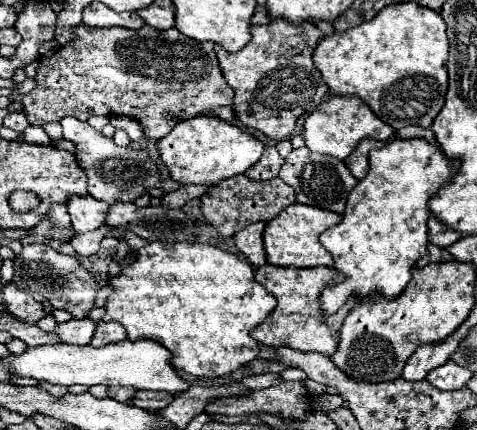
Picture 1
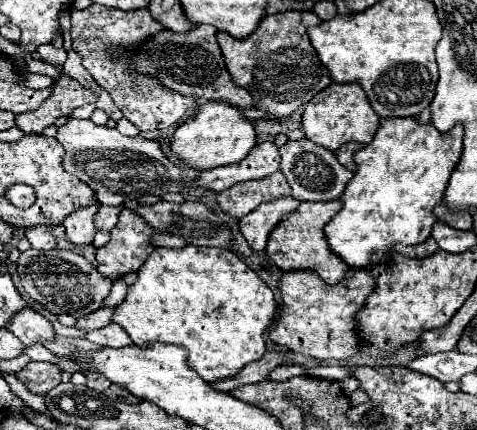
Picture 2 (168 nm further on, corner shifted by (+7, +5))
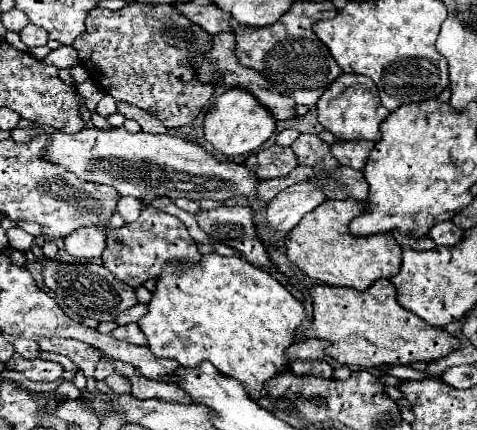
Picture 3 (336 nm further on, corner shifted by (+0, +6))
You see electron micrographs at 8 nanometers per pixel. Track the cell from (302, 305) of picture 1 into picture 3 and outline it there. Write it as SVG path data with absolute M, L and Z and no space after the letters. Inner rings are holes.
M388 279L374 281L366 291L318 283L310 287L310 297L314 317L312 325L304 331L304 335L328 341L330 345L326 347L326 357L334 359L340 365L360 365L370 369L382 363L430 363L446 357L450 351L460 347L460 343L444 329L432 327L414 313L400 307L396 301L396 287Z

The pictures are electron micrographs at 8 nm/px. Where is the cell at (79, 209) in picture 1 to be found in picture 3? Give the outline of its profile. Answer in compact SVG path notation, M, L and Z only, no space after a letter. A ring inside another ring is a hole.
M100 225L76 229L64 239L64 249L78 259L100 257L106 247L106 229Z

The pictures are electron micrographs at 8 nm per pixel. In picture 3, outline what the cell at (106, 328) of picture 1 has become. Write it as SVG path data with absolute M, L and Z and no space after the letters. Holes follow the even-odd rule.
M128 323L128 325L116 327L110 335L116 337L116 339L120 339L120 341L134 343L134 345L144 345L146 343L146 337L144 337L144 333L140 331L140 327L136 323Z

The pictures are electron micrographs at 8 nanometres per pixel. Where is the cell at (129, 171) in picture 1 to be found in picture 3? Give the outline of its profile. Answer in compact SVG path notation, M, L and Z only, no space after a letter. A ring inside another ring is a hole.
M86 127L80 133L56 131L50 135L46 159L58 163L84 181L102 183L114 187L122 197L132 195L142 199L146 195L170 197L170 199L216 199L226 201L232 197L256 197L258 179L234 161L220 163L210 157L202 147L172 135L152 133L128 133L124 127L96 129Z

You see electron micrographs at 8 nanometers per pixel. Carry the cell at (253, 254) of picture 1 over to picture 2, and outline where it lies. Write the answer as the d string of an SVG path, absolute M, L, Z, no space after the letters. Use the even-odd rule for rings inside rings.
M291 196L277 198L277 200L271 200L271 202L265 202L265 204L257 206L253 212L243 216L241 218L241 232L243 232L245 240L249 242L249 246L255 252L265 250L265 244L267 244L273 228L283 218L287 218L291 212L295 212L299 204L301 202L291 198Z

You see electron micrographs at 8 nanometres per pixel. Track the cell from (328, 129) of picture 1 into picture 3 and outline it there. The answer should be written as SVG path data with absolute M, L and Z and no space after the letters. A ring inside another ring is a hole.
M340 75L320 97L316 103L318 121L324 129L328 129L338 141L352 141L352 139L370 139L380 141L380 123L388 117L388 109L380 105L378 89L364 75Z

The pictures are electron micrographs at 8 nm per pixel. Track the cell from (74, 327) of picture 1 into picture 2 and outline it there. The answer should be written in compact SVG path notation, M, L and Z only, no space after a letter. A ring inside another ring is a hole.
M101 308L99 312L93 312L93 314L89 314L87 318L77 320L77 328L83 328L83 330L95 330L95 328L107 326L107 324L111 322L111 316L113 316L113 310L111 310L111 308Z

